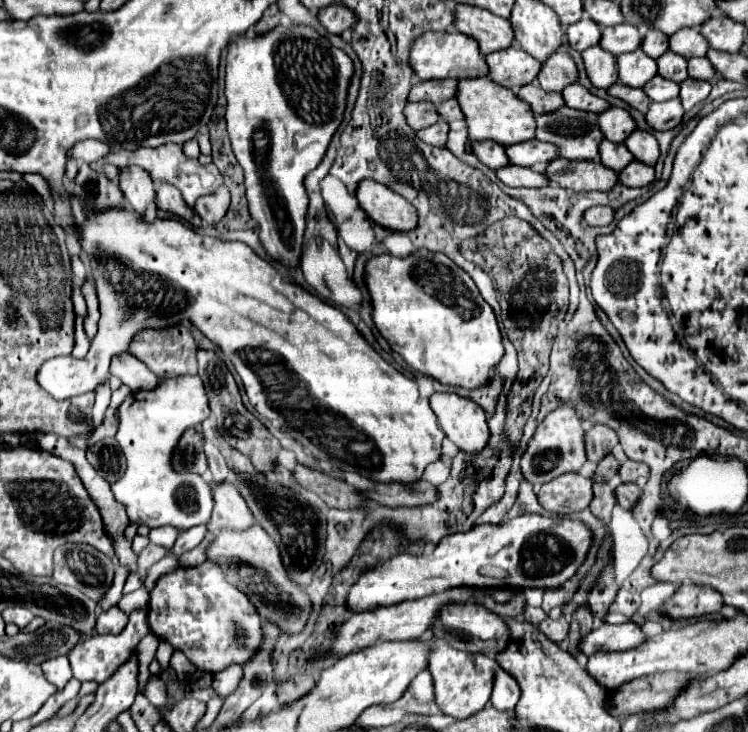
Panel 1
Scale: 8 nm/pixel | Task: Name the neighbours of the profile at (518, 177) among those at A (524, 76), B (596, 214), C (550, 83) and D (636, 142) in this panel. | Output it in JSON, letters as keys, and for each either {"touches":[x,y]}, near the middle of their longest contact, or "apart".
{"A":"apart","B":"apart","C":"apart","D":"apart"}

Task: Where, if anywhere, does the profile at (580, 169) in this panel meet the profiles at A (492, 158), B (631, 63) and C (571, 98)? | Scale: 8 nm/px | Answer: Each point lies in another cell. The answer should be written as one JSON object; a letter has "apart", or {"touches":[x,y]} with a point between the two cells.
{"A":"apart","B":"apart","C":"apart"}

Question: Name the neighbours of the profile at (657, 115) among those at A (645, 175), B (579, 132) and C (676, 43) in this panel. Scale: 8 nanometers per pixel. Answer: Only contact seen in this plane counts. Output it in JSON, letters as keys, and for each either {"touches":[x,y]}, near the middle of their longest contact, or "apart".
{"A":"apart","B":"apart","C":"apart"}

